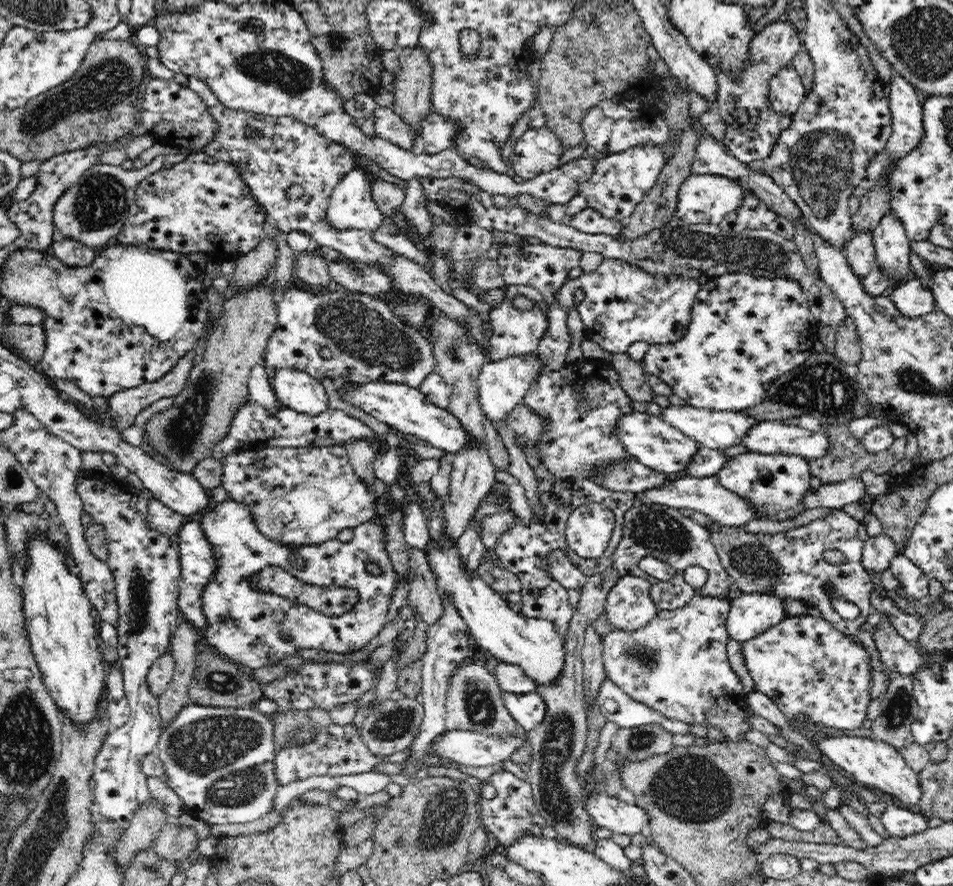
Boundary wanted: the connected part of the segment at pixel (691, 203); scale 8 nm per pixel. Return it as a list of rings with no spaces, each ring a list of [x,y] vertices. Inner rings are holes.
[[[692,174],[685,182],[682,182],[678,192],[674,218],[690,225],[712,224],[720,226],[726,214],[738,210],[743,205],[744,193],[746,192],[747,188],[742,183],[728,179],[724,175]]]

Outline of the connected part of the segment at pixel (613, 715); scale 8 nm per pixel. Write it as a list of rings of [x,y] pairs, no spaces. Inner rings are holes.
[[[605,680],[600,688],[598,707],[608,721],[621,728],[637,728],[658,724],[672,735],[690,735],[690,726],[684,722],[668,719],[648,706],[630,698],[614,682]]]

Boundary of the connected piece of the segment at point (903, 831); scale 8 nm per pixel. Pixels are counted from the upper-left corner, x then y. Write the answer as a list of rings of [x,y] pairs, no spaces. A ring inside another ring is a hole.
[[[887,806],[880,820],[892,837],[906,837],[928,828],[928,817],[900,806]]]

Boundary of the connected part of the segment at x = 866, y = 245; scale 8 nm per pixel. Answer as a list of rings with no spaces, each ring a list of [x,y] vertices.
[[[858,232],[845,246],[845,256],[858,278],[864,278],[876,266],[876,250],[872,232]]]

